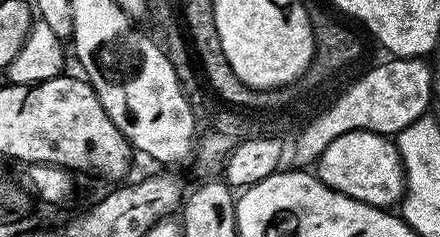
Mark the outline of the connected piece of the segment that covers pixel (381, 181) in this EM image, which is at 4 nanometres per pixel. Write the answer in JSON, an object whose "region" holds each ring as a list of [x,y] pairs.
{"region":[[[347,132],[334,138],[334,142],[323,148],[319,155],[320,165],[314,168],[314,172],[327,188],[346,194],[363,204],[373,204],[375,208],[388,210],[393,207],[391,204],[401,203],[404,194],[404,162],[389,137],[380,136],[377,132]]]}

